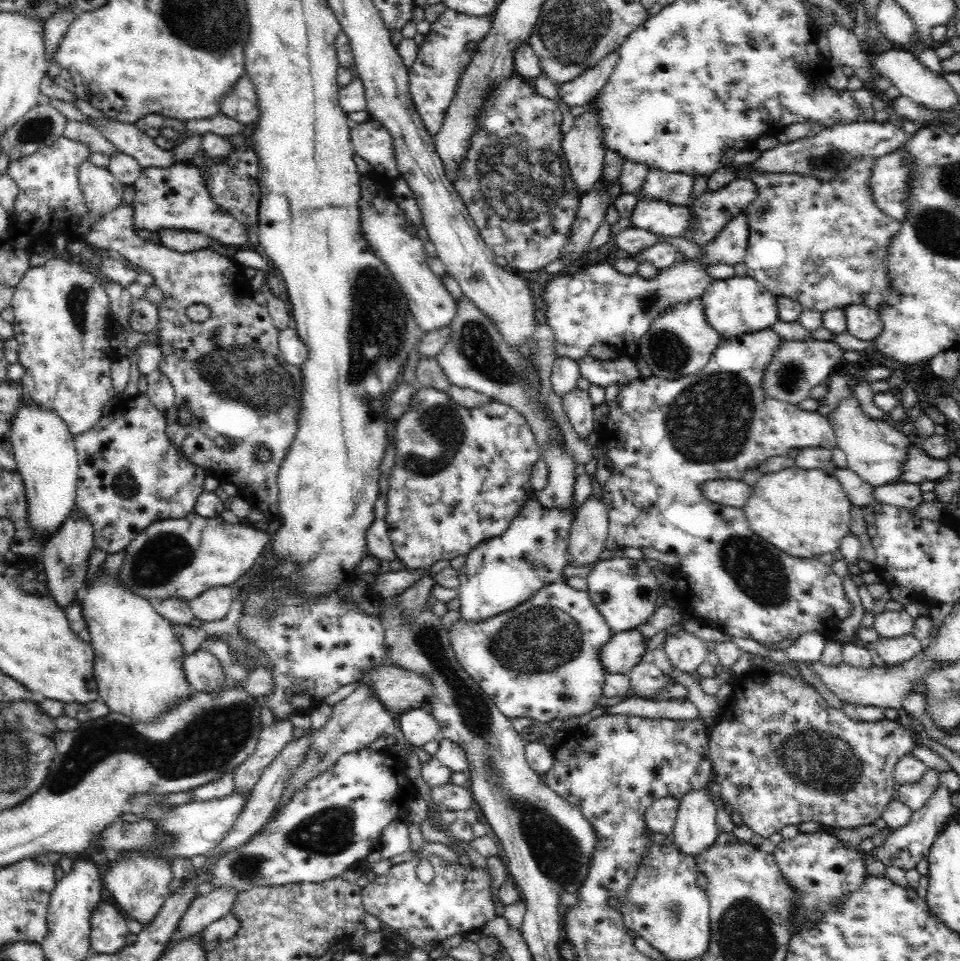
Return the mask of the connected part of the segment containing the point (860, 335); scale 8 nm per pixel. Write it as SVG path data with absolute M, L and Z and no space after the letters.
M851 304L841 309L845 314L846 331L858 340L872 341L879 333L880 319L873 308L863 304Z

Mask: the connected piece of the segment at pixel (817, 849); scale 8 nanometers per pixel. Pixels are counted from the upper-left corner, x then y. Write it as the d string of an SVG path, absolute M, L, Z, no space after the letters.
M799 831L794 837L783 839L771 852L784 881L794 891L794 902L788 912L790 935L817 928L821 917L836 911L847 895L854 895L869 878L865 851L840 841L831 831Z

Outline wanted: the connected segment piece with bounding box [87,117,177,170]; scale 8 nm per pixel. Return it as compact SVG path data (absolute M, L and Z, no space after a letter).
M88 117L87 123L116 146L121 153L135 158L144 170L168 167L177 162L169 150L154 145L152 138L136 125L110 117Z

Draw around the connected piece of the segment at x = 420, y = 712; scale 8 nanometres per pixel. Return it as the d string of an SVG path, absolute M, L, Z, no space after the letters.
M429 706L401 714L398 726L405 742L411 746L423 746L426 742L438 740L441 736L440 725Z

